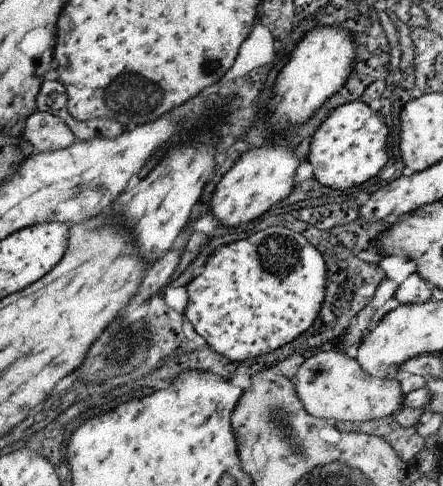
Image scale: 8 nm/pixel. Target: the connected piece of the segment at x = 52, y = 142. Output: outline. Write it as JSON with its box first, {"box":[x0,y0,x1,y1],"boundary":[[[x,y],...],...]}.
{"box":[23,112,77,154],"boundary":[[[35,112],[31,118],[27,118],[23,138],[29,142],[33,154],[61,150],[77,142],[69,128],[57,116],[51,116],[47,112]]]}

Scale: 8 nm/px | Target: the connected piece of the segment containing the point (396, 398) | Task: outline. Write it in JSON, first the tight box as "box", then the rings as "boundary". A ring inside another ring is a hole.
{"box":[291,346,403,422],"boundary":[[[335,346],[321,348],[319,352],[305,356],[291,382],[295,384],[295,394],[299,394],[309,416],[323,418],[327,422],[369,422],[393,418],[403,408],[401,382],[369,376],[353,358],[339,352]]]}

